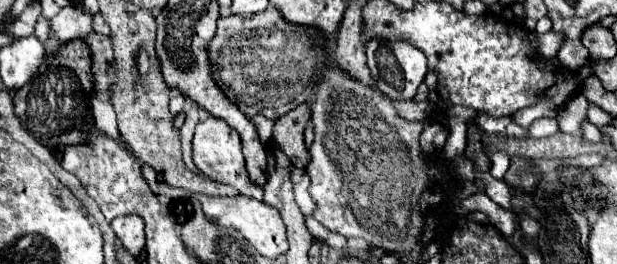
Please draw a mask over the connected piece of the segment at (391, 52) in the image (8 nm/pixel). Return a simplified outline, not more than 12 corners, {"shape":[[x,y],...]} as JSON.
{"shape":[[410,43],[366,45],[376,87],[412,99],[428,73]]}

